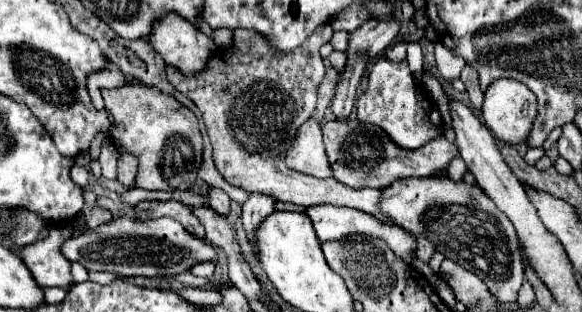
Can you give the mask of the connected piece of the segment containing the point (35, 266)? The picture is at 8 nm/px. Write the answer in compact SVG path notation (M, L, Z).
M68 223L54 225L50 227L50 237L46 241L36 241L22 249L20 257L34 273L34 279L38 281L38 285L62 287L62 289L70 289L74 285L74 279L70 273L70 261L66 261L58 251L58 245L62 245L66 235L72 235L72 227Z

